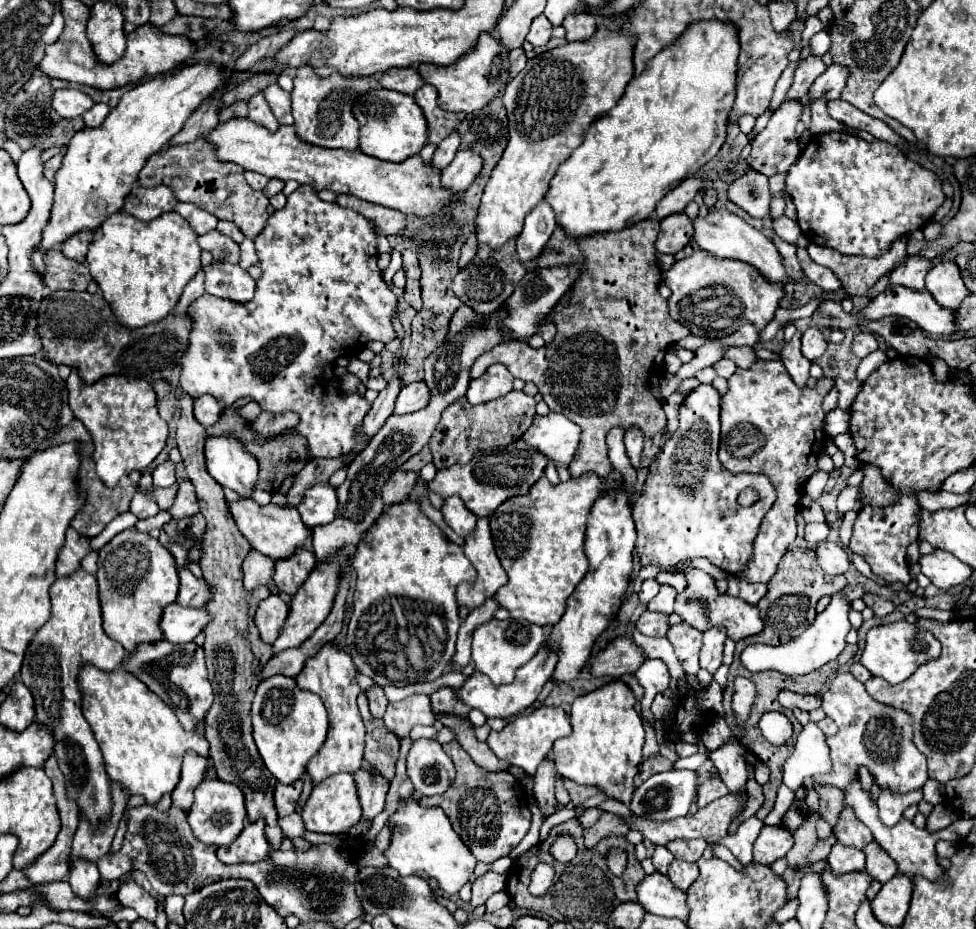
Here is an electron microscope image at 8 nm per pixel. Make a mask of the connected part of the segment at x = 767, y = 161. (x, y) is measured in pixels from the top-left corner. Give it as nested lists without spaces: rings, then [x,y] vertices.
[[[806,94],[804,98],[796,98],[796,100],[784,100],[780,104],[780,108],[772,114],[768,126],[752,140],[752,152],[746,158],[746,162],[756,168],[758,172],[762,172],[764,176],[774,176],[774,174],[782,174],[786,172],[794,160],[800,154],[798,148],[798,138],[796,138],[796,124],[800,122],[800,114],[804,110],[804,106],[810,104],[810,96]]]

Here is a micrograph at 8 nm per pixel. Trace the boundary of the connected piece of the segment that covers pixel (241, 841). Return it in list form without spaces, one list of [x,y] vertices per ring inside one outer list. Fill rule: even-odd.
[[[252,822],[240,832],[240,836],[230,846],[220,846],[216,856],[224,864],[244,864],[260,862],[268,856],[268,842],[264,838],[264,824]]]

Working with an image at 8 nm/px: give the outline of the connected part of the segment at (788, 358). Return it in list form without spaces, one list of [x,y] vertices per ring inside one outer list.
[[[796,332],[796,336],[784,344],[784,350],[780,352],[780,358],[788,370],[788,374],[792,376],[792,380],[804,388],[808,378],[810,378],[810,366],[812,366],[812,360],[804,358],[804,354],[800,352],[800,332]]]

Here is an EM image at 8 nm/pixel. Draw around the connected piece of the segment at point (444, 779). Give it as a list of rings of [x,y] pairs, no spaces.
[[[416,740],[408,752],[406,768],[414,790],[422,796],[444,794],[456,778],[450,756],[436,740]]]

